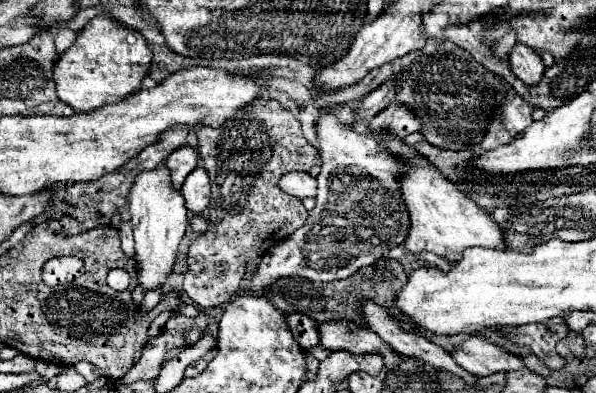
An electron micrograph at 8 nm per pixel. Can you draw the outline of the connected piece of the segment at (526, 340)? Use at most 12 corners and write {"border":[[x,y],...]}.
{"border":[[565,319],[515,327],[513,341],[525,345],[547,367],[565,361],[555,345],[567,337]]}

